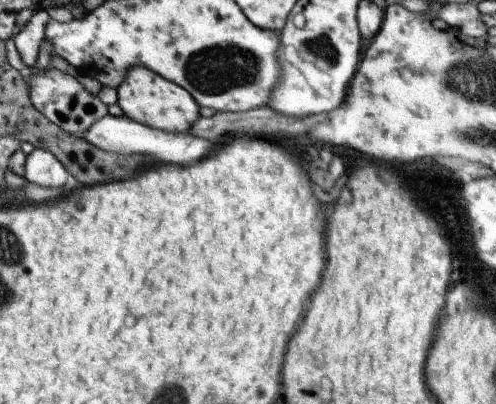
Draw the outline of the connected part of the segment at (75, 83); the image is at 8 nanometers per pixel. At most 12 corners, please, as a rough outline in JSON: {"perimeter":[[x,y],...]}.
{"perimeter":[[35,65],[34,106],[80,137],[109,107],[76,76]]}

